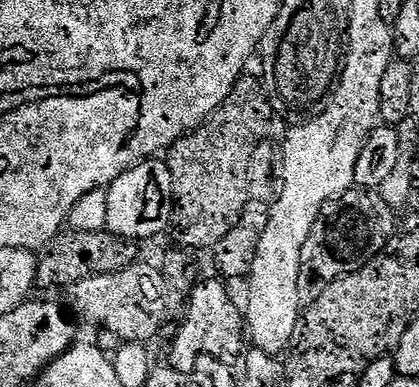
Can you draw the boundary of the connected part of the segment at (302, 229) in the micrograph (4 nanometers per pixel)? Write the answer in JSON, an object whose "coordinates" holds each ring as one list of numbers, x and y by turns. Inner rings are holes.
{"coordinates":[[387,19,380,23,380,54,376,48,376,56,372,60,364,60,364,64,356,58,354,64,348,64,348,76,344,76,344,88,340,88,340,96,336,96,336,104,328,109,328,114,321,120,317,120,303,135,296,136,288,143,288,187,284,192,283,204,278,204,275,213,266,222,266,230,258,242,258,250,254,254,252,271,246,277,248,284,248,310,245,309,245,325,251,343,262,351,273,356,281,355,278,348,272,348,272,340,280,340,283,350,295,339,302,314,300,295,298,294,298,274,302,262,302,246,306,246,306,238,310,238,310,230,322,210,332,200,339,196,345,196,353,191,356,179,354,178,354,166,358,166,358,154,362,154,362,146,366,146,366,138,380,120,380,95,384,92,384,75,388,67,394,61,394,28],[354,128,362,128,361,132,354,132]]}

